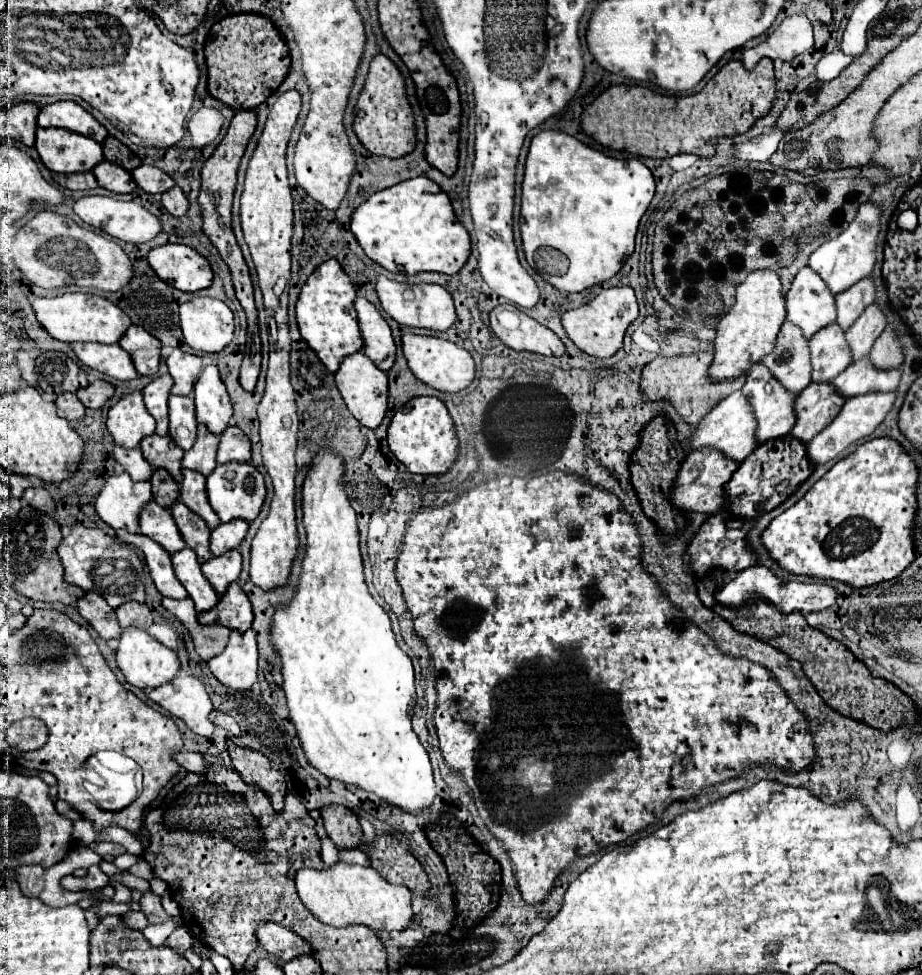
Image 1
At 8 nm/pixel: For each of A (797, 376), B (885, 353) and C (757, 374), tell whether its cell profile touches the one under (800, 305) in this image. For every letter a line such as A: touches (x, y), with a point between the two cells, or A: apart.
A: touches (799, 328)
B: apart
C: apart

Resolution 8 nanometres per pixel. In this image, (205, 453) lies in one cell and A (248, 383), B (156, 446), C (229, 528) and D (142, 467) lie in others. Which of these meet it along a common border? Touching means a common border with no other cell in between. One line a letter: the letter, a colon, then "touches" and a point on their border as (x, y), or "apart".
A: apart
B: touches (181, 459)
C: apart
D: apart

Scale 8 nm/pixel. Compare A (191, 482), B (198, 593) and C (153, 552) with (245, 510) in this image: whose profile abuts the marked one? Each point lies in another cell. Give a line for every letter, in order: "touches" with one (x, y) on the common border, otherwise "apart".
A: touches (209, 501)
B: apart
C: apart

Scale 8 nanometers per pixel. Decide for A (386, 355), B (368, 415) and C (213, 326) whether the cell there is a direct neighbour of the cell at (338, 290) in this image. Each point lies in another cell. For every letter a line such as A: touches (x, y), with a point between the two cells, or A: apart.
A: touches (357, 323)
B: touches (345, 357)
C: apart

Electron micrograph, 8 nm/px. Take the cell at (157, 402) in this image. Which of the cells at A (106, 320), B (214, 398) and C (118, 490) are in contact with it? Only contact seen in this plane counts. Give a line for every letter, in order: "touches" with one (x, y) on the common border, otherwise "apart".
A: apart
B: apart
C: apart

